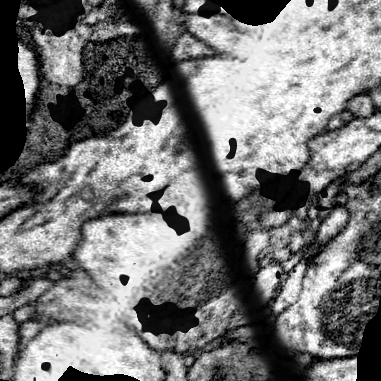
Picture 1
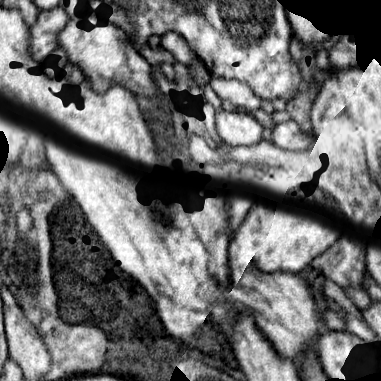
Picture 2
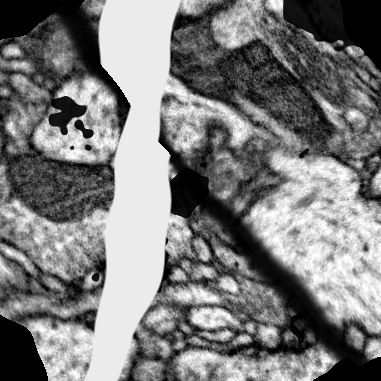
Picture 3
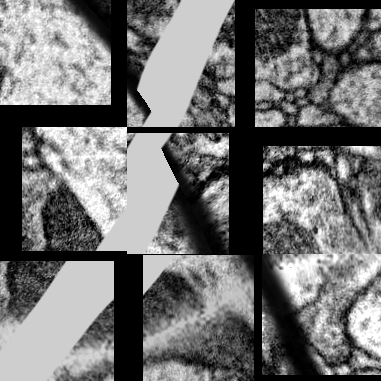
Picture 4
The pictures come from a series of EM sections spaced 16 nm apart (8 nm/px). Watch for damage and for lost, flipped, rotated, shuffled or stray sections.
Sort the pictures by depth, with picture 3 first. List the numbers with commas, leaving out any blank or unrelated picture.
3, 2, 1, 4

